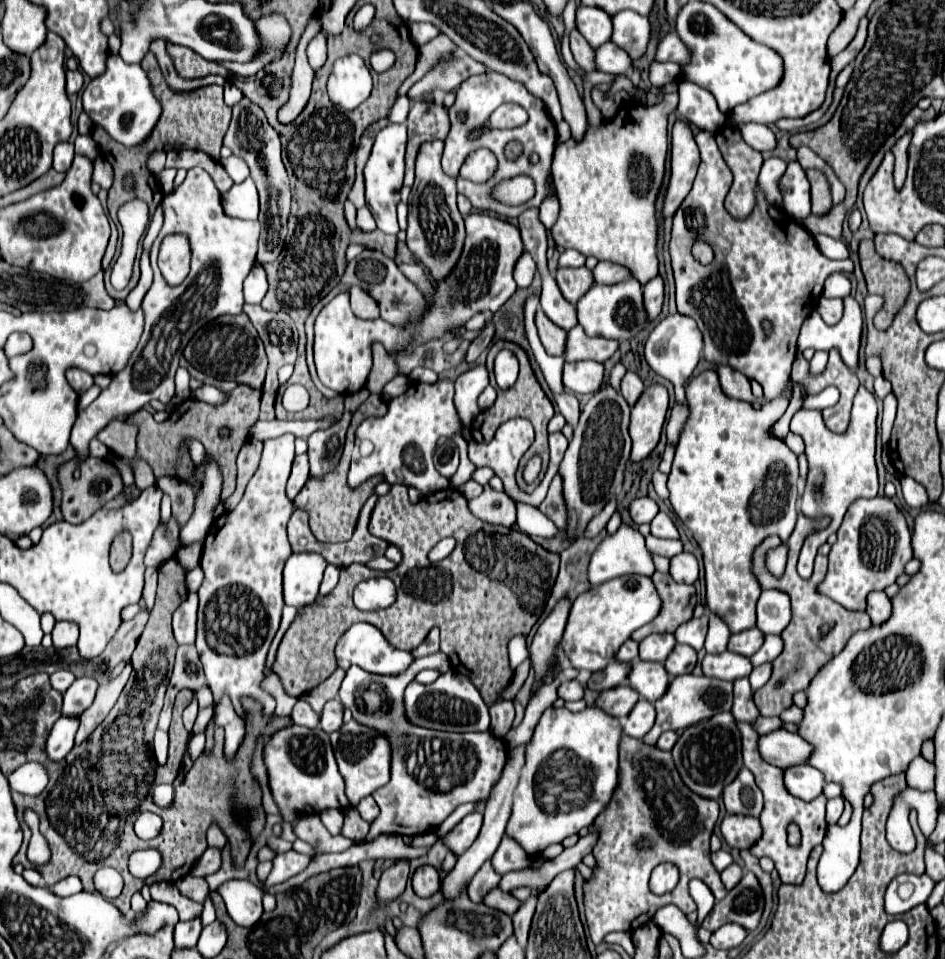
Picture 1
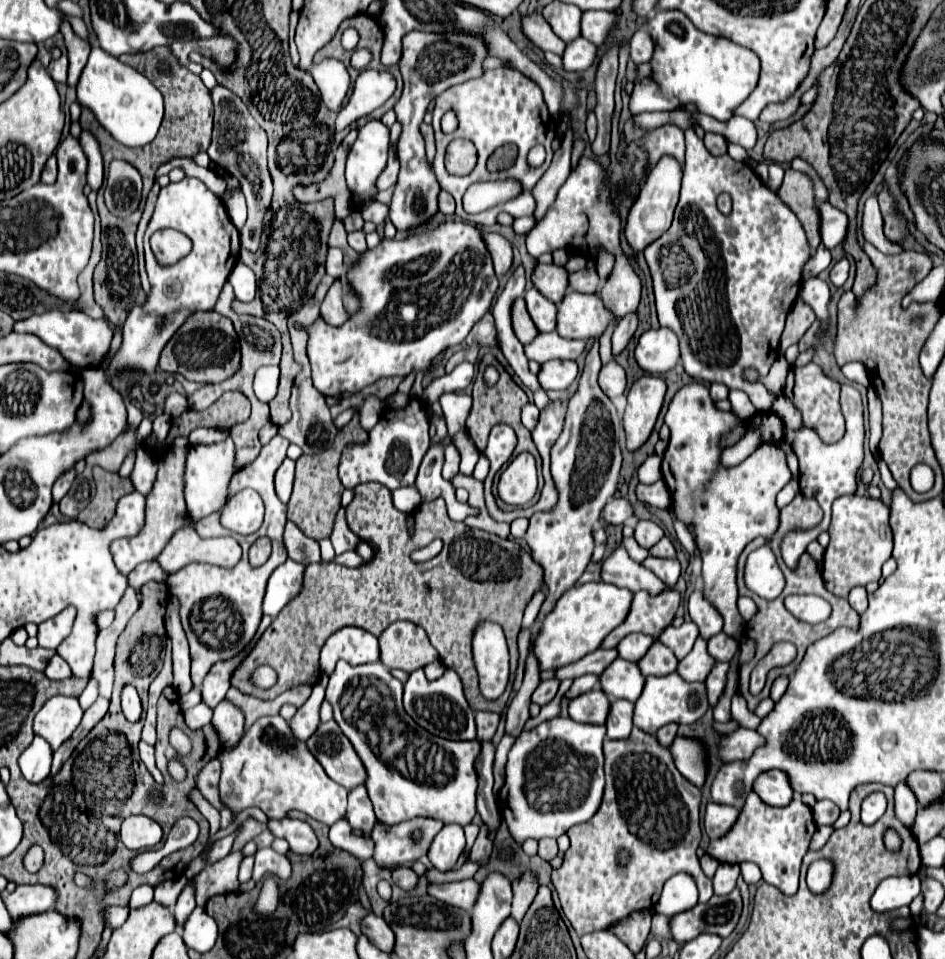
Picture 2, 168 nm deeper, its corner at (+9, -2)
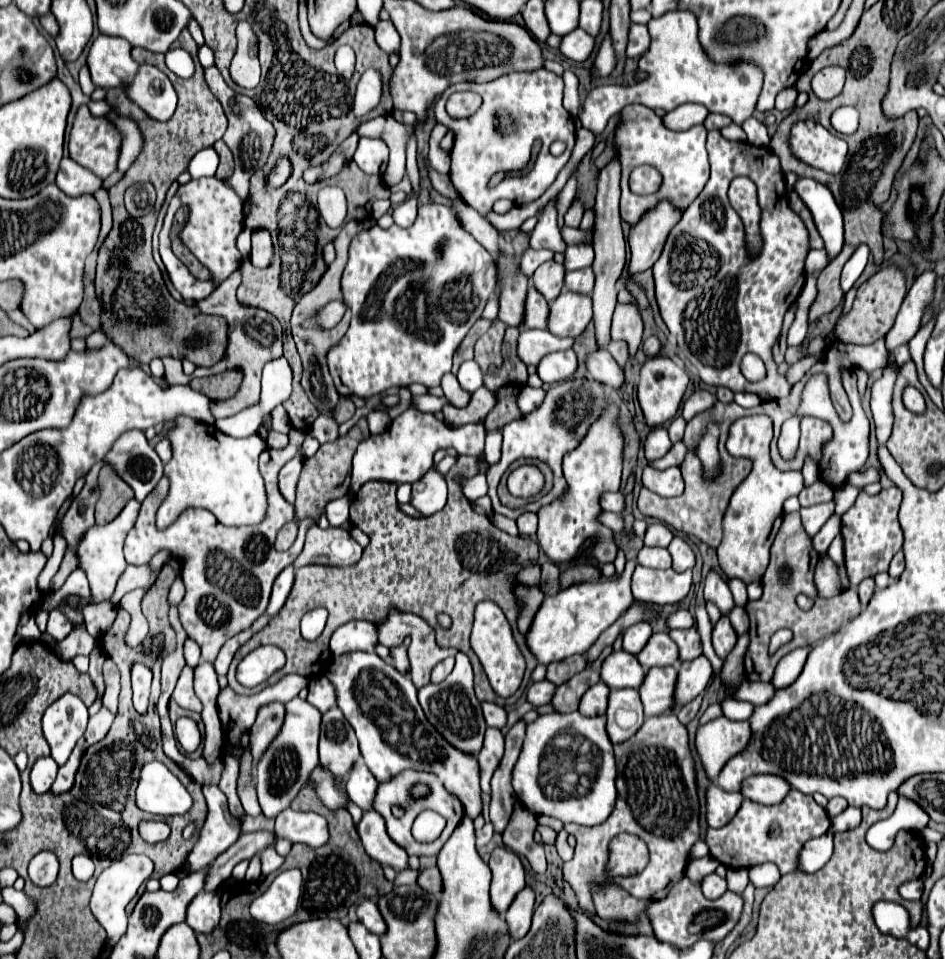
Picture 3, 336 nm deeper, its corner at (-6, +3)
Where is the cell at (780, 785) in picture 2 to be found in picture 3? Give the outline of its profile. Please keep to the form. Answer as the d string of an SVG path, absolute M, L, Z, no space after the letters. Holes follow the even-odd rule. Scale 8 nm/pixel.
M752 775L742 783L742 795L762 805L776 805L784 801L792 787L780 775Z

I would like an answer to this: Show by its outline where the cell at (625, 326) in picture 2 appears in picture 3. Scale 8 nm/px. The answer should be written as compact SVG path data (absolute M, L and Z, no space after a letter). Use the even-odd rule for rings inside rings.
M612 341L606 349L612 353L612 357L616 357L616 361L620 365L628 363L628 345L624 345L622 341Z

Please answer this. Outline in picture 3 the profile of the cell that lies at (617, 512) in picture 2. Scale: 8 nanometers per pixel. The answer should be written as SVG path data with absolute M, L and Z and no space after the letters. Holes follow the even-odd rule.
M618 491L618 493L604 493L602 499L600 499L600 505L602 509L606 511L612 511L612 513L622 513L624 507L626 507L626 501L624 501L624 495Z

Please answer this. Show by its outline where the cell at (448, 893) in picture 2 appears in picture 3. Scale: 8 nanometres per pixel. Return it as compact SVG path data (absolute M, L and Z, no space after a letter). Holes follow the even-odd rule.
M438 867L422 869L422 871L420 871L420 877L418 877L418 883L420 883L420 887L426 889L428 893L434 893L434 895L440 895L440 893L442 893L442 877L440 877Z

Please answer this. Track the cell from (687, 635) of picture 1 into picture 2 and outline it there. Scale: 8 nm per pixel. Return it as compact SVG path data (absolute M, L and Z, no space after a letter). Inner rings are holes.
M683 622L679 628L667 626L663 630L663 636L659 636L659 640L669 650L673 650L673 654L675 654L677 660L683 660L691 652L697 636L699 636L699 628L693 622Z

